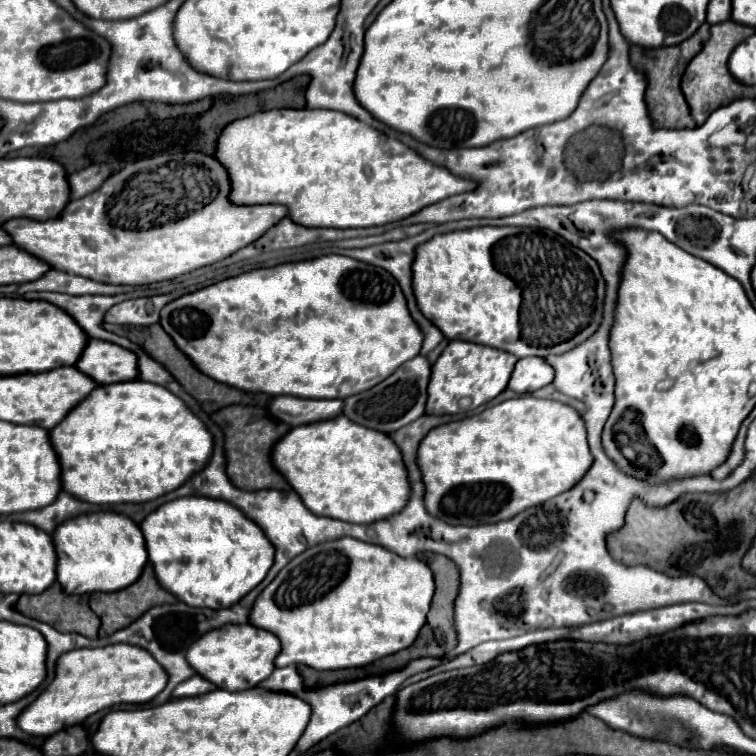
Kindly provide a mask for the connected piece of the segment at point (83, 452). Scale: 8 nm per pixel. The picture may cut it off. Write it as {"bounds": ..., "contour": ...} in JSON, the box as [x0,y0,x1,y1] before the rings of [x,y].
{"bounds":[50,380,214,504],"contour":[[[144,380],[96,388],[96,392],[92,392],[92,396],[88,396],[88,400],[84,400],[84,404],[80,404],[64,424],[60,424],[60,428],[52,428],[50,438],[62,466],[62,488],[92,504],[144,504],[156,500],[186,484],[192,474],[204,470],[214,448],[204,422],[192,414],[182,398],[174,396],[164,386]]]}

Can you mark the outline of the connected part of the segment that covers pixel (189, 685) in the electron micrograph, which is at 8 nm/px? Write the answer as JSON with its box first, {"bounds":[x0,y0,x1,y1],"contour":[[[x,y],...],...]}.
{"bounds":[172,676,214,698],"contour":[[[192,676],[192,678],[188,678],[186,682],[182,682],[174,692],[172,692],[172,698],[186,698],[186,696],[200,696],[200,694],[208,694],[208,692],[212,692],[214,690],[214,686],[208,682],[208,680],[204,680],[202,676]]]}

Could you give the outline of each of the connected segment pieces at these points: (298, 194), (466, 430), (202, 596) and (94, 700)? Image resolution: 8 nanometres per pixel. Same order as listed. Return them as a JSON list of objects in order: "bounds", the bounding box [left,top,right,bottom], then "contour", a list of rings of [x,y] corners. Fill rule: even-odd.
[{"bounds":[214,108,476,228],"contour":[[[280,108],[280,110],[262,110],[256,112],[252,116],[246,118],[238,118],[234,122],[230,122],[218,136],[218,144],[216,144],[216,152],[214,158],[226,168],[228,178],[230,178],[230,194],[228,200],[232,204],[238,206],[250,206],[250,204],[282,204],[288,208],[288,218],[294,220],[300,226],[312,226],[312,228],[368,228],[368,226],[382,226],[388,222],[396,222],[402,220],[406,216],[410,216],[412,212],[418,212],[420,208],[440,202],[444,198],[450,198],[454,194],[462,194],[466,190],[476,188],[474,182],[470,180],[462,180],[458,176],[452,176],[446,168],[440,166],[432,166],[428,160],[424,160],[422,156],[418,156],[414,150],[406,148],[402,142],[398,140],[388,140],[384,134],[380,134],[378,130],[366,126],[364,122],[344,114],[344,112],[336,112],[336,110],[294,110],[294,108]]]},{"bounds":[418,396,592,526],"contour":[[[520,396],[490,406],[476,416],[448,422],[430,430],[420,442],[418,464],[426,484],[424,500],[428,512],[448,524],[480,526],[510,520],[518,512],[574,488],[590,470],[592,456],[586,442],[586,424],[572,406],[556,400]]]},{"bounds":[140,496,274,608],"contour":[[[202,496],[162,504],[140,524],[148,560],[164,590],[194,608],[228,608],[256,588],[274,562],[274,548],[264,532],[238,508]]]},{"bounds":[16,644,168,736],"contour":[[[112,644],[104,648],[78,648],[56,662],[54,680],[16,718],[16,726],[30,736],[52,736],[62,728],[80,724],[90,714],[114,704],[144,704],[156,698],[168,682],[164,668],[144,648]]]}]

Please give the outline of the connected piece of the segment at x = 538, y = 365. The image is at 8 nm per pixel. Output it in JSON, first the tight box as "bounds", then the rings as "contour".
{"bounds":[508,358,554,394],"contour":[[[520,358],[516,362],[508,388],[518,394],[526,394],[540,390],[552,380],[554,380],[554,370],[552,366],[546,364],[544,358]]]}

